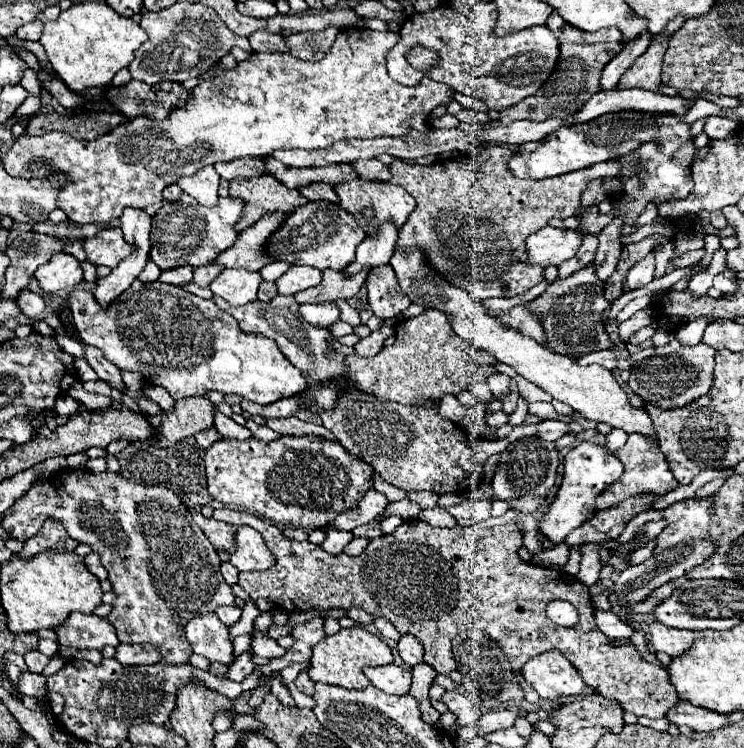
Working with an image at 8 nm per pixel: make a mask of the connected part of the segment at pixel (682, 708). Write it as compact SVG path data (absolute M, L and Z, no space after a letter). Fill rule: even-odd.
M681 699L677 701L677 705L673 709L669 709L667 721L675 723L679 727L687 725L693 731L713 731L713 729L721 729L727 725L725 715L711 713L709 709L689 705L689 701L681 701Z

